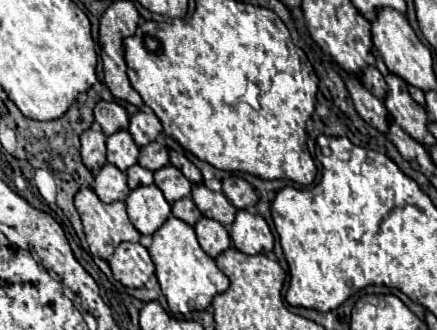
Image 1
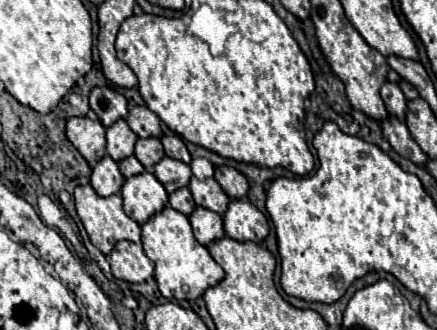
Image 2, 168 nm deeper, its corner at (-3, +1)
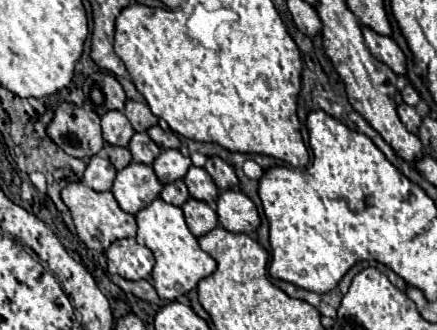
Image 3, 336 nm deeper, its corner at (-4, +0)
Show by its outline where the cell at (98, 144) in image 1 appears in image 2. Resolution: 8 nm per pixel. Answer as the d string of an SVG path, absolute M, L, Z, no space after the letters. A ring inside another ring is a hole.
M86 116L82 118L68 118L66 122L66 138L72 142L72 146L86 158L90 166L96 166L96 162L106 154L106 128L98 120L90 120Z

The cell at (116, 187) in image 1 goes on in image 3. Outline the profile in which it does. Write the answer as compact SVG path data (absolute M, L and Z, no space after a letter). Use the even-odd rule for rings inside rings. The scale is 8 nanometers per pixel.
M95 155L95 157L91 157L91 161L85 169L83 181L93 191L109 191L113 187L115 175L117 175L117 169L111 165L111 161Z

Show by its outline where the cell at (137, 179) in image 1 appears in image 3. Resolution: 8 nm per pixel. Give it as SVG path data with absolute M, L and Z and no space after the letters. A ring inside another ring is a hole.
M105 145L105 147L109 149L109 161L117 169L123 169L123 167L127 167L133 161L133 157L131 157L131 153L129 153L127 147L111 147L111 145Z

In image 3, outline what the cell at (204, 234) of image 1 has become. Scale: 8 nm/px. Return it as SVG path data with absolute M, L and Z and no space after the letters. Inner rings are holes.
M189 199L181 209L183 209L187 225L195 237L203 237L217 227L217 213L207 203Z

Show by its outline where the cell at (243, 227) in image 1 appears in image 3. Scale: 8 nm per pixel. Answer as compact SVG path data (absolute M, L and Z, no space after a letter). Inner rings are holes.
M227 189L217 197L217 217L219 225L231 233L253 235L261 225L255 203L241 191Z

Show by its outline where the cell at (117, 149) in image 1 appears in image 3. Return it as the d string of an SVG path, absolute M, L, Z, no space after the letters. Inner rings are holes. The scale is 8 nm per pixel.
M121 111L105 113L101 119L101 129L103 129L103 139L115 147L127 147L131 137L135 135L129 119Z

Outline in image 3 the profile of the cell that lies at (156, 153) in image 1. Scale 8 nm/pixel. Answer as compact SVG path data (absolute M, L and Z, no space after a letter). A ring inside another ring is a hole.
M135 133L133 139L129 141L129 151L135 163L145 163L145 165L151 165L159 155L159 147L151 141L147 133Z

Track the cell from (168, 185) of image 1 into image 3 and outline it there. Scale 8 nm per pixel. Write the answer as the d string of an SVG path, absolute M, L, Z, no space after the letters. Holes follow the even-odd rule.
M165 149L153 161L153 169L155 169L161 185L183 179L185 173L189 171L189 167L191 167L191 159L187 155L183 155L179 149Z

